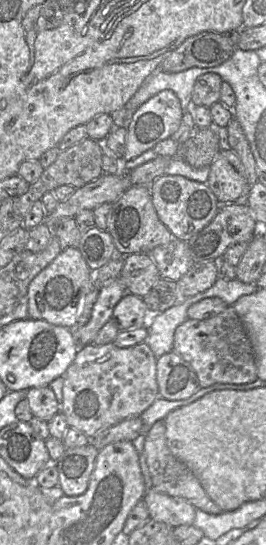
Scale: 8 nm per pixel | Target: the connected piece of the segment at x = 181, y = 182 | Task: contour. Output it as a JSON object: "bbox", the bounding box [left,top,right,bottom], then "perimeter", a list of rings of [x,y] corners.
{"bbox":[150,175,230,241],"perimeter":[[[163,175],[158,177],[150,185],[150,191],[153,206],[160,221],[169,229],[174,238],[182,241],[187,241],[190,237],[207,226],[222,205],[230,204],[220,203],[206,183],[199,183],[181,175]]]}

